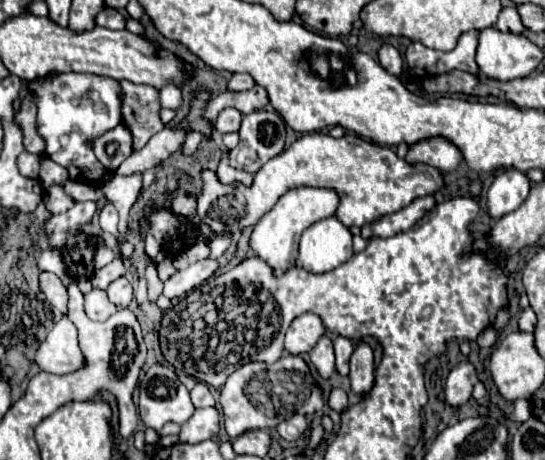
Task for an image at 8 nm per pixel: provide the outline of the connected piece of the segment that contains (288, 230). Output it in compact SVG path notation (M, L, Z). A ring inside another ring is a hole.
M297 187L297 189L287 191L277 201L277 205L271 211L267 211L261 217L261 221L253 227L253 233L251 233L251 239L249 239L251 251L273 269L275 277L281 277L281 273L285 273L297 261L297 247L299 247L301 233L309 225L331 217L337 211L337 205L339 205L339 197L331 189Z

